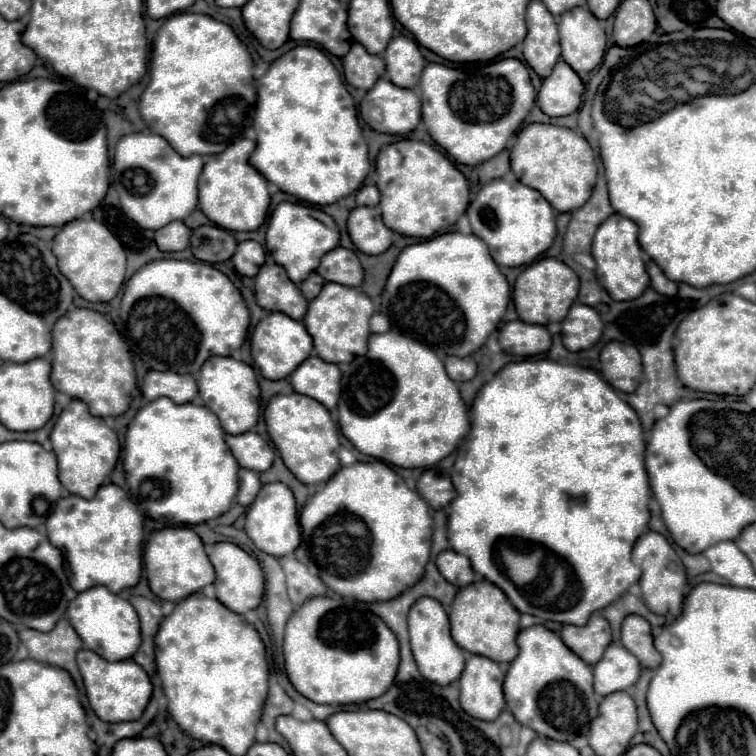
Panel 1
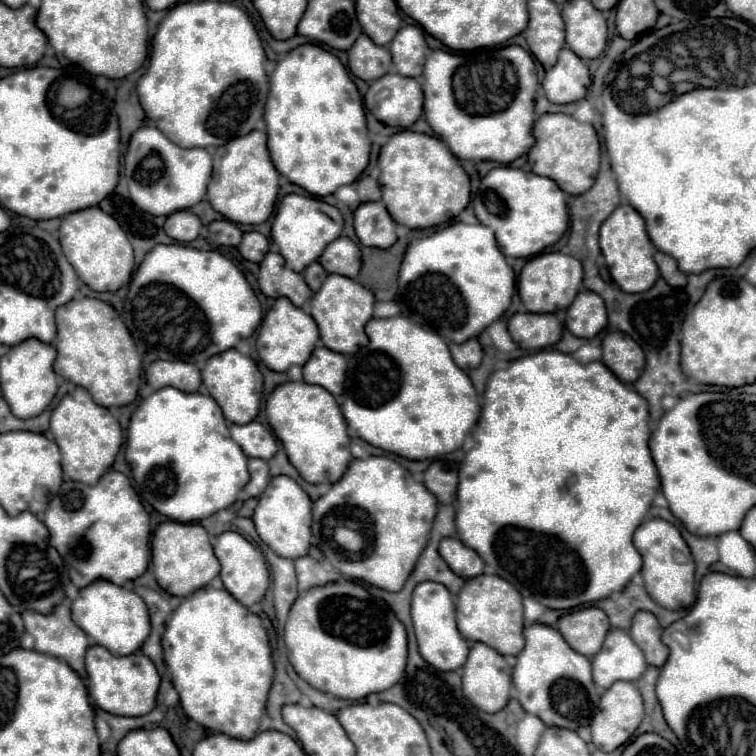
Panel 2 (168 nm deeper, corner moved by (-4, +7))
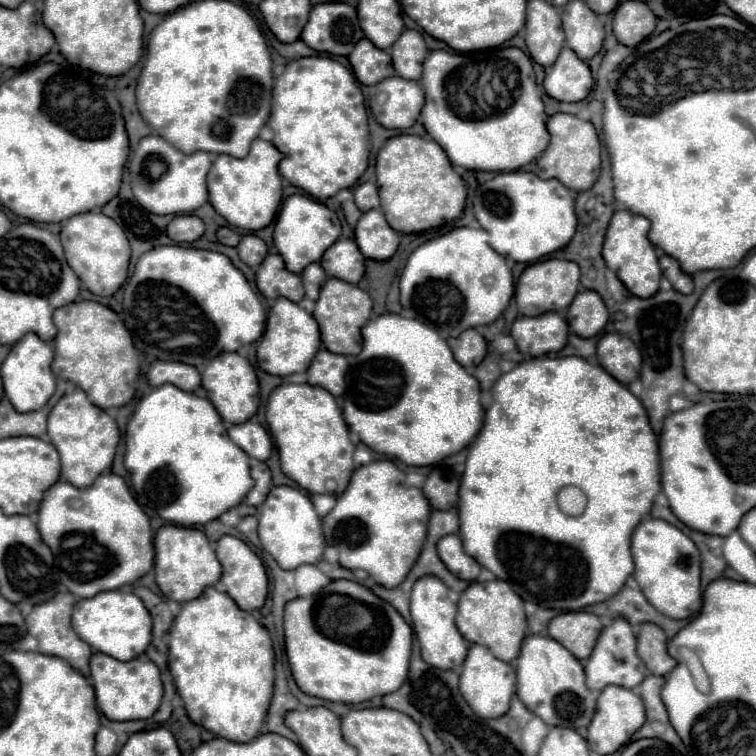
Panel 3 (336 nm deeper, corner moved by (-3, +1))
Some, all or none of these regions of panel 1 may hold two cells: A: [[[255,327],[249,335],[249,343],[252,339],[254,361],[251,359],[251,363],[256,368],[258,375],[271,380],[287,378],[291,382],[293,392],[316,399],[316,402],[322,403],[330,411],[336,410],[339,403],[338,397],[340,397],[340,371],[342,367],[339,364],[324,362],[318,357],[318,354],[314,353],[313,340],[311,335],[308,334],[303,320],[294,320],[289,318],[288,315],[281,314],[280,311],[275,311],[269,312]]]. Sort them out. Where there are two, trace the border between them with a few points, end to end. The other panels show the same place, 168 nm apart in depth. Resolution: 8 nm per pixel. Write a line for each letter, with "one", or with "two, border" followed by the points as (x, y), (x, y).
A: two, border (313, 353), (299, 365), (288, 378)

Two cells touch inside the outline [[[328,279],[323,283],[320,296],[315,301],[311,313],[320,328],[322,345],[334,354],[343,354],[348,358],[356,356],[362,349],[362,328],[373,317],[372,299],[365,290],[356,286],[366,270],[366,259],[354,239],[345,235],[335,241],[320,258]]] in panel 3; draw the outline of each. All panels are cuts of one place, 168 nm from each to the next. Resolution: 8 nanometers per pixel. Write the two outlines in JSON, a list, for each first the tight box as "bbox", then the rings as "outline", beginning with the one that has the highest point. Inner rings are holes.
[{"bbox":[320,235,366,285],"outline":[[[343,235],[327,248],[320,266],[327,277],[357,285],[365,274],[366,259],[354,239]]]},{"bbox":[311,277,373,358],"outline":[[[328,277],[313,306],[315,310],[312,308],[311,313],[320,328],[323,347],[348,358],[359,354],[363,344],[362,328],[373,317],[372,299],[369,294],[355,284]]]}]

